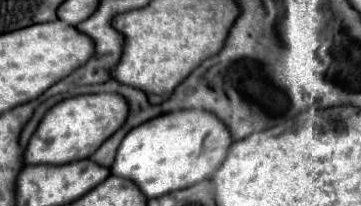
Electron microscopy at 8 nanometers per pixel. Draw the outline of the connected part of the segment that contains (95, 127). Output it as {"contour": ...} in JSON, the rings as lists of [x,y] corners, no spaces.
{"contour":[[[86,94],[74,96],[58,102],[50,108],[36,132],[32,134],[28,148],[24,152],[24,164],[68,164],[88,158],[100,148],[100,144],[110,138],[126,120],[128,104],[116,94]]]}

